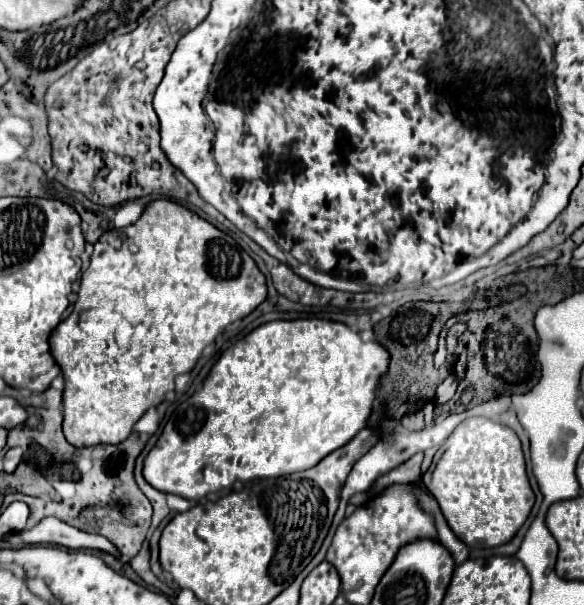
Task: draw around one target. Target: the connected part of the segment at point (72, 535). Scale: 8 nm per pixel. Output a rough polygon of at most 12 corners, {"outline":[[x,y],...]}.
{"outline":[[43,518],[21,534],[25,544],[121,552],[101,534],[87,534],[59,518]]}

